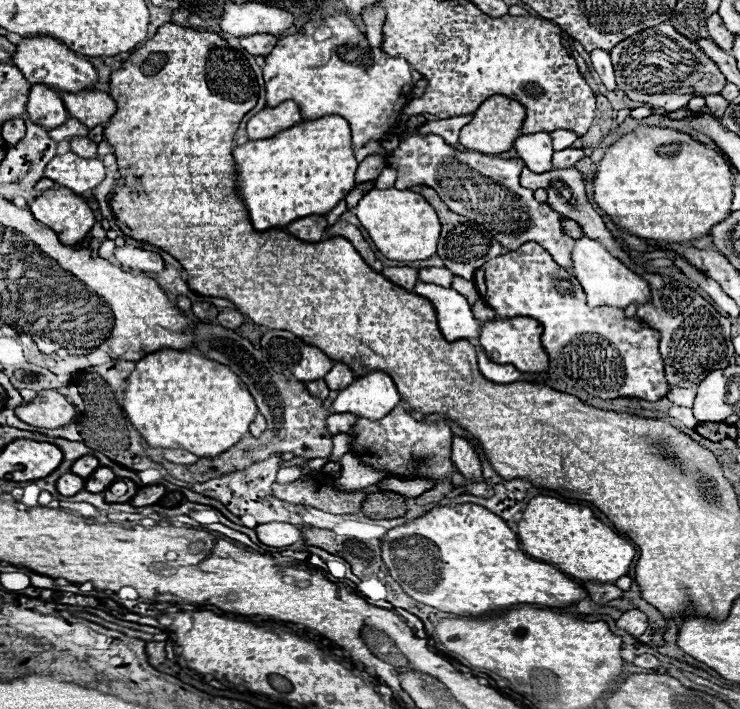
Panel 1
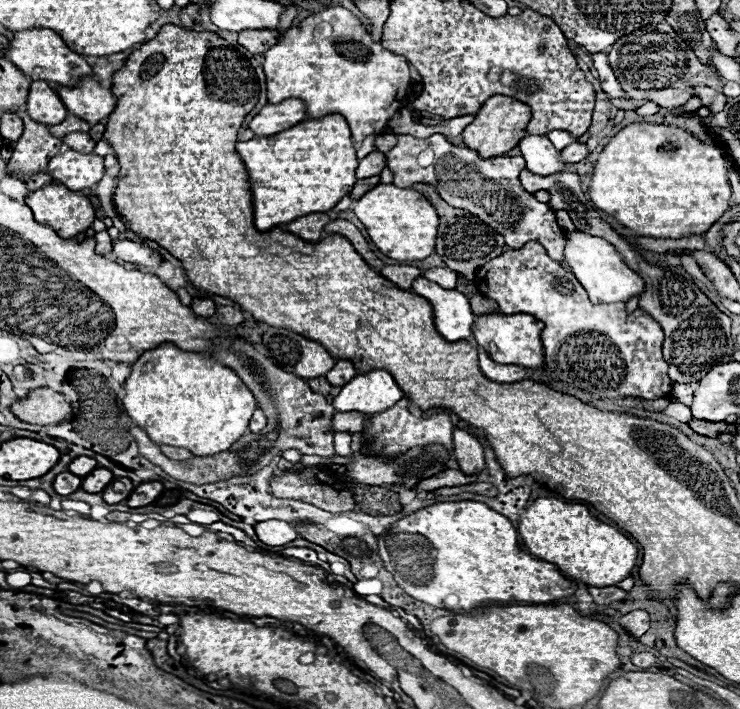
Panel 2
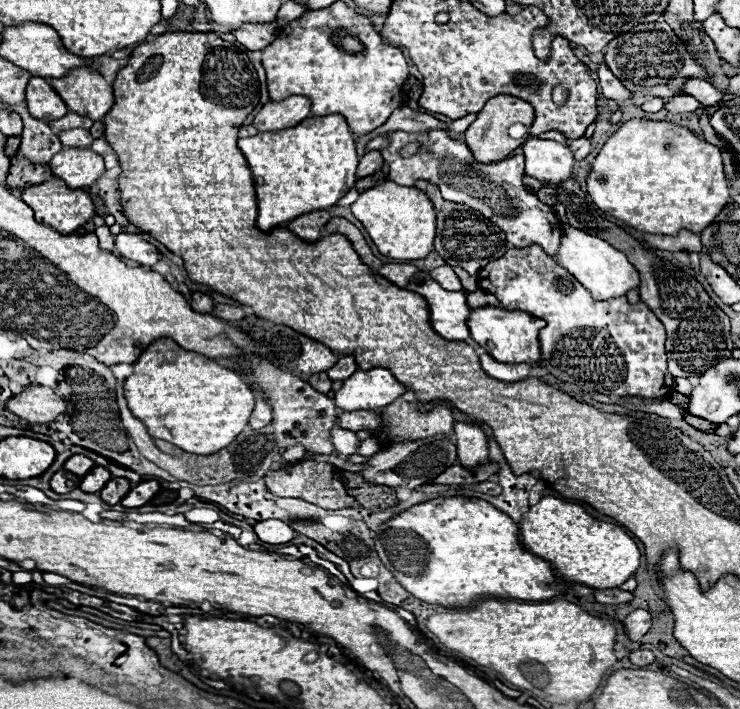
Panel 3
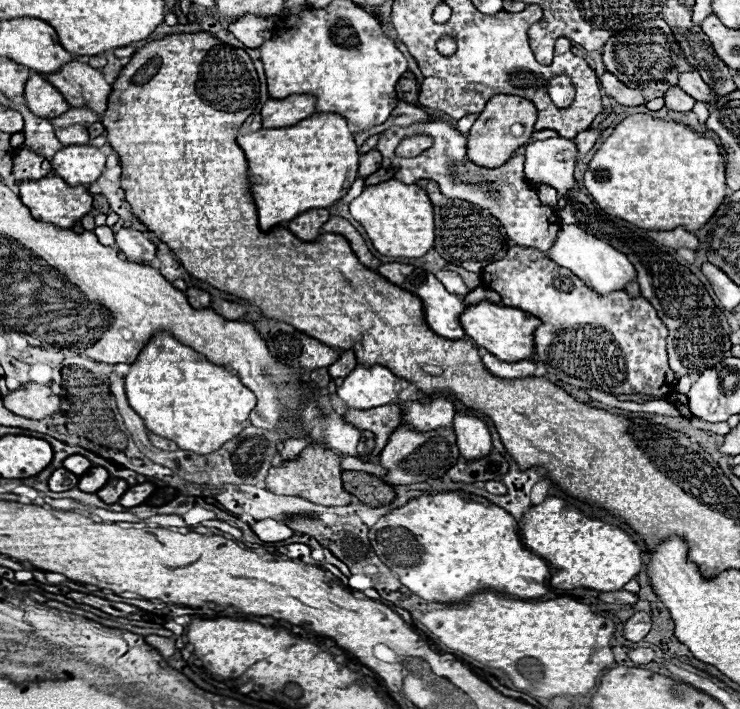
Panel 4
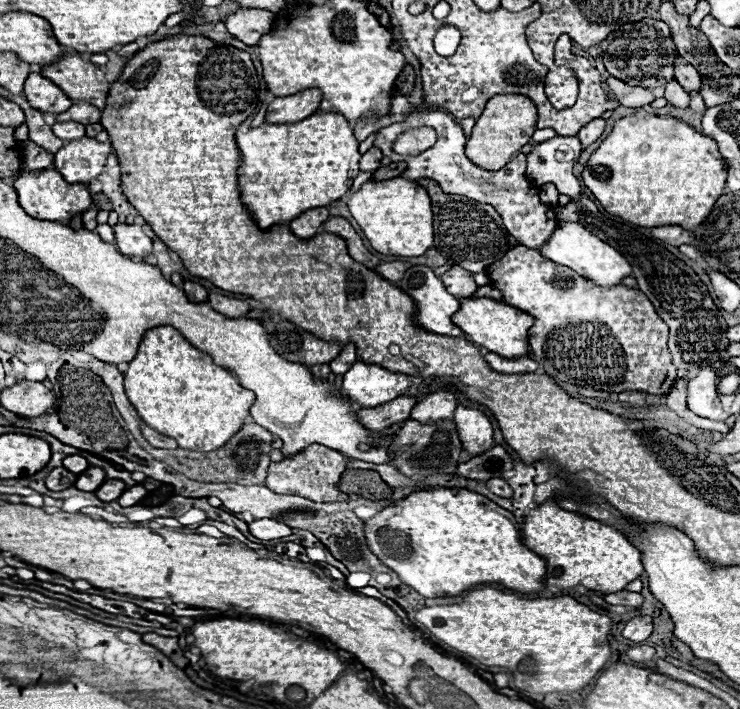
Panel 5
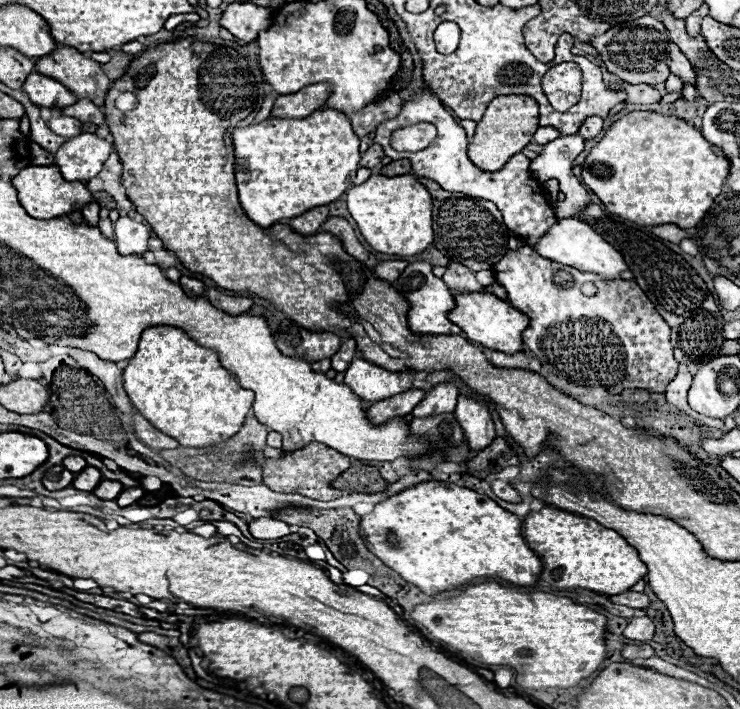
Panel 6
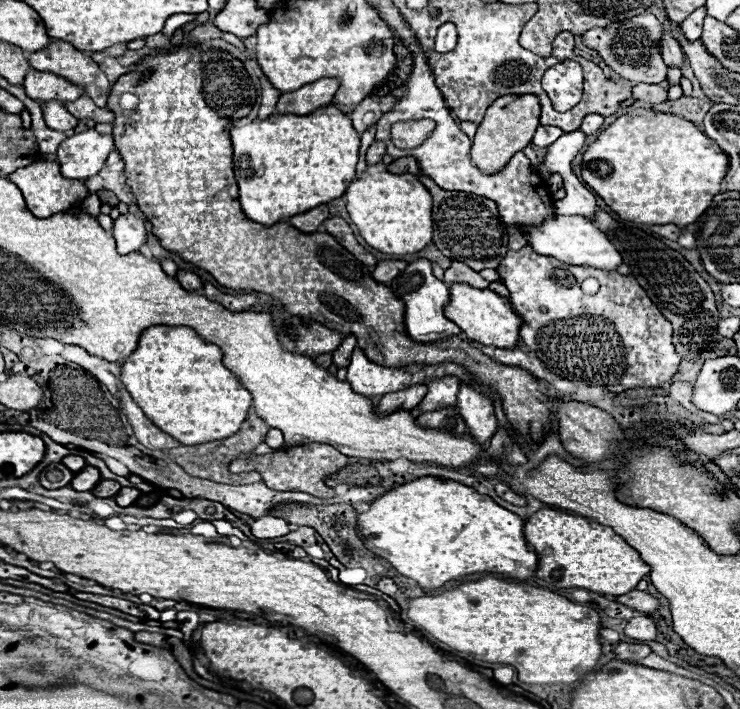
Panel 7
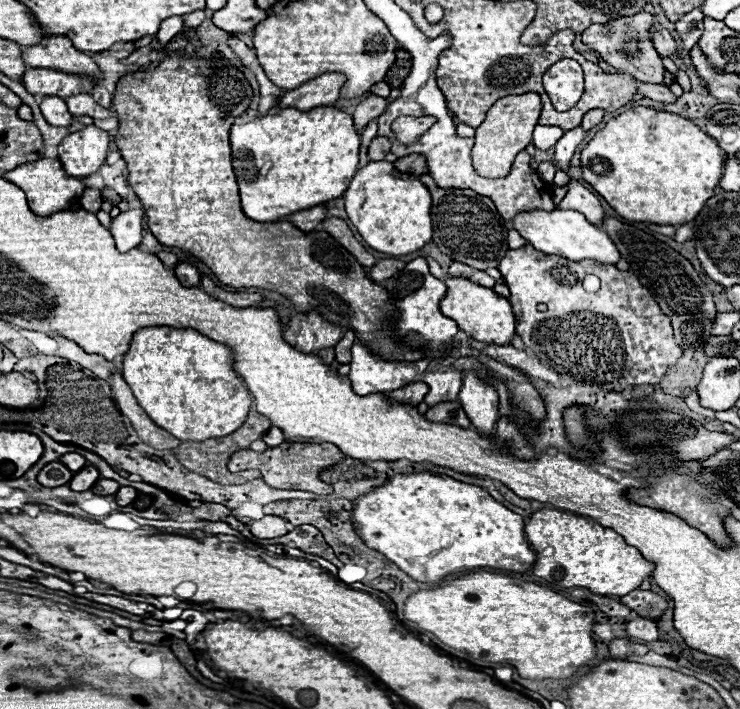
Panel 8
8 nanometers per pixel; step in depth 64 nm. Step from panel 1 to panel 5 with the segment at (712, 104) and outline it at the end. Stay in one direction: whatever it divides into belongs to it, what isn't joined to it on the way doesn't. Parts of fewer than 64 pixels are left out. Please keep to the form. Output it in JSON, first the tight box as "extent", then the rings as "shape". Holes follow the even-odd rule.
{"extent":[674,56,700,92],"shape":[[[680,56],[674,62],[674,78],[682,84],[682,88],[686,92],[700,90],[700,74],[684,58],[680,58]]]}

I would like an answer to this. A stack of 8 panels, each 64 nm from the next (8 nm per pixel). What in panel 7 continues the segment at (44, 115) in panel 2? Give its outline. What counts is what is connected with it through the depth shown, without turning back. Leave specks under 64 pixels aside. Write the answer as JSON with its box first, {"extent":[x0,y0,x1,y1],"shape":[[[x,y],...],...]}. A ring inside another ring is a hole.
{"extent":[24,70,84,102],"shape":[[[28,70],[24,78],[26,94],[34,100],[48,102],[48,100],[60,100],[60,102],[72,102],[84,94],[82,86],[76,86],[68,80],[64,80],[58,74],[52,72],[40,72],[40,70]]]}

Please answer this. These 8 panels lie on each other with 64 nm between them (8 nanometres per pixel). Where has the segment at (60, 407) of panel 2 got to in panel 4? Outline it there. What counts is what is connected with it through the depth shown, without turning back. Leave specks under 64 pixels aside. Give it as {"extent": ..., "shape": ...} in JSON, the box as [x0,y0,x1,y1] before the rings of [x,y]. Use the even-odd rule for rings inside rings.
{"extent":[4,384,60,420],"shape":[[[22,384],[18,390],[4,396],[4,406],[18,416],[42,420],[60,410],[60,396],[52,394],[48,386],[42,384]]]}

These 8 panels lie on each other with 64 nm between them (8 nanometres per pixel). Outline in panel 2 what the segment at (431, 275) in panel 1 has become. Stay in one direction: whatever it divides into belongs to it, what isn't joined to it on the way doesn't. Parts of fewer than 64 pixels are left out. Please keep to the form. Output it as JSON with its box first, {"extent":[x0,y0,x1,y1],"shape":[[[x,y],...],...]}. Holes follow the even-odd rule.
{"extent":[424,266,458,290],"shape":[[[448,266],[444,268],[430,268],[424,272],[424,276],[430,280],[430,282],[436,282],[448,290],[456,290],[456,284],[458,284],[458,274],[454,270],[448,270]]]}

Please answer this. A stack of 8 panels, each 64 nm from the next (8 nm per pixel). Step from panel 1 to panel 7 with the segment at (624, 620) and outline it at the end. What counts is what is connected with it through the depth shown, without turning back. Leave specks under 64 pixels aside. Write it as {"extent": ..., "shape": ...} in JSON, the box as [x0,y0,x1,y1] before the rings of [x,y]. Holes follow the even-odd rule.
{"extent":[624,616,656,640],"shape":[[[638,616],[638,618],[632,618],[628,622],[628,626],[624,628],[624,634],[630,636],[630,638],[636,638],[636,640],[654,640],[656,638],[656,626],[652,622],[652,618],[648,616]]]}

